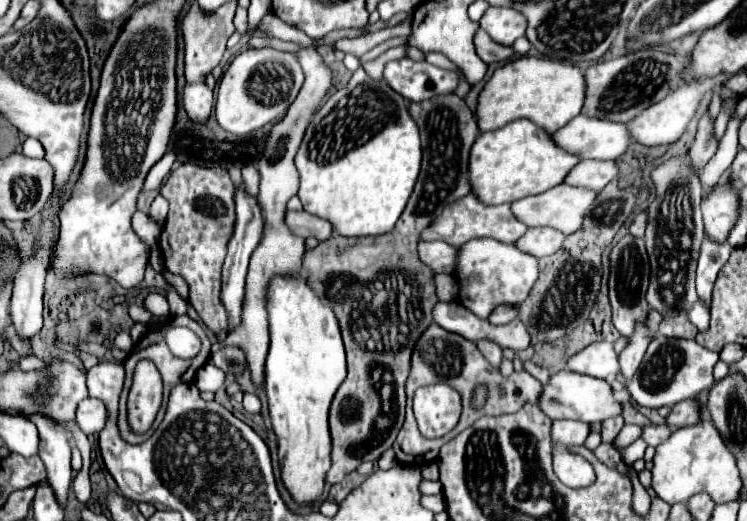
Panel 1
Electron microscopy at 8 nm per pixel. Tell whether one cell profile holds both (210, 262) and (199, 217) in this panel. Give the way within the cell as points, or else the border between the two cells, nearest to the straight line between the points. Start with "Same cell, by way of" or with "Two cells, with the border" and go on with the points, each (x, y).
Same cell, by way of (211, 229)

